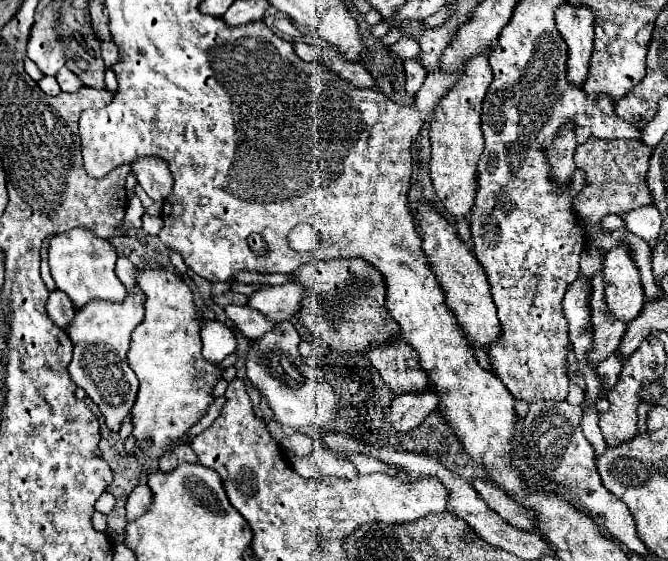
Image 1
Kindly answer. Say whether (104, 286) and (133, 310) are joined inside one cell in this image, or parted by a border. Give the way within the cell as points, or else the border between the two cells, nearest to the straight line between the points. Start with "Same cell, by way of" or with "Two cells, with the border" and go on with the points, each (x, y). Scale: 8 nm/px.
Two cells, with the border (76, 308), (84, 307), (85, 303), (92, 302), (92, 300), (109, 300), (114, 302), (125, 300), (127, 288), (117, 277), (115, 271), (118, 257)

